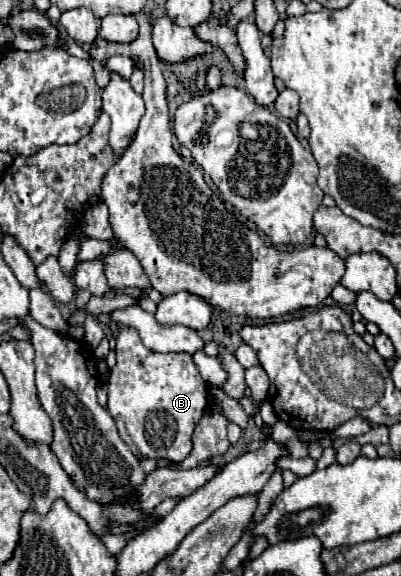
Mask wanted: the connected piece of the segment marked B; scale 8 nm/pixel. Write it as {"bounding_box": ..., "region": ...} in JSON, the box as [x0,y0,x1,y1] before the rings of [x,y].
{"bounding_box":[107,326,209,462],"region":[[[125,326],[117,334],[117,364],[111,368],[109,376],[109,402],[107,410],[115,420],[115,426],[119,430],[119,436],[123,442],[129,446],[129,450],[139,458],[153,458],[153,460],[169,460],[169,462],[183,462],[191,454],[191,434],[195,426],[201,422],[203,414],[209,408],[209,392],[207,384],[203,382],[193,356],[183,354],[183,352],[173,352],[173,354],[159,354],[143,346],[137,330],[131,330]]]}

